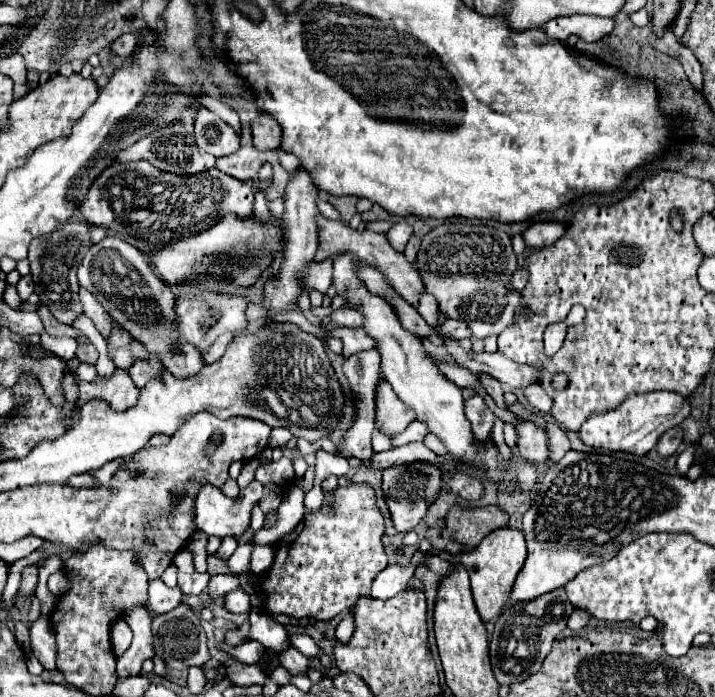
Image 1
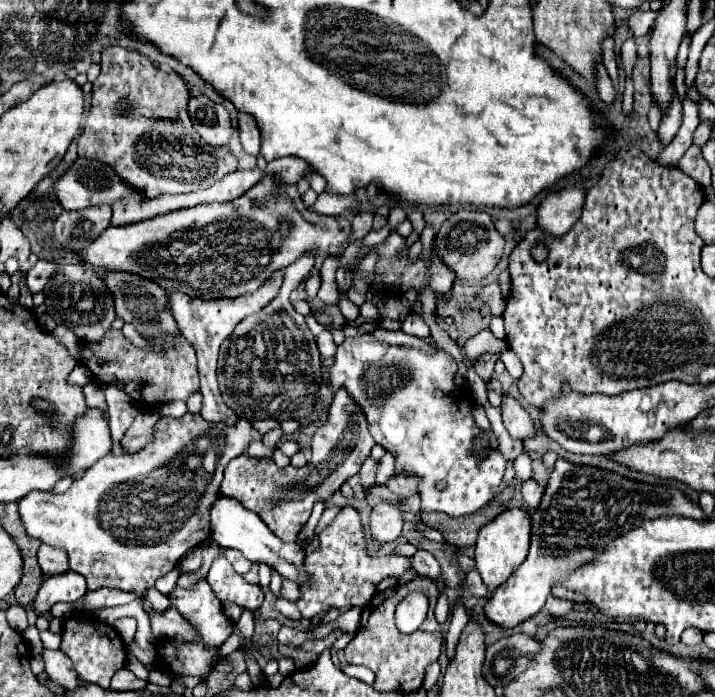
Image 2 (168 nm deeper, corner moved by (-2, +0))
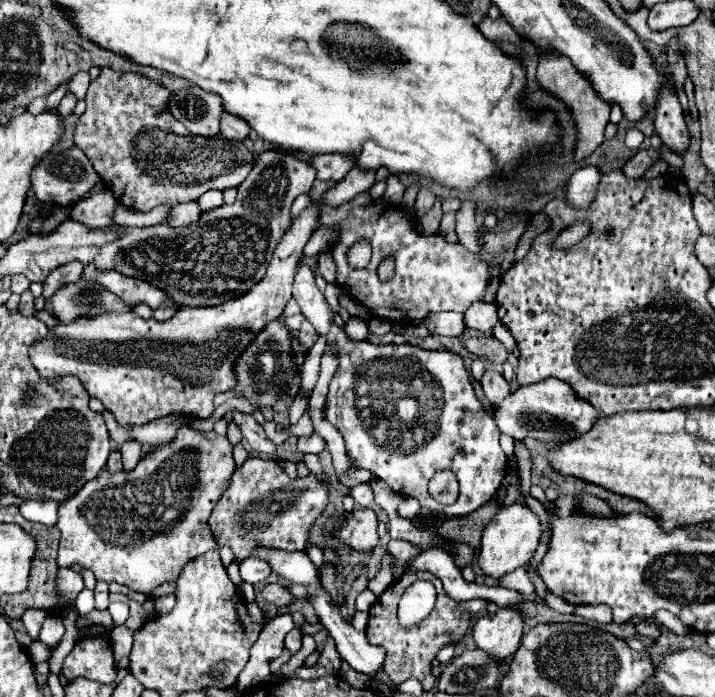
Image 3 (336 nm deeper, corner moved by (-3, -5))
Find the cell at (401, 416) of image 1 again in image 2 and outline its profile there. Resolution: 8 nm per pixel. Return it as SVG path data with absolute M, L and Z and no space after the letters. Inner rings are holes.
M367 335L345 339L343 345L337 347L335 365L331 367L329 379L333 389L345 385L351 397L363 407L375 443L399 457L397 469L405 469L421 477L421 511L443 511L453 517L461 517L483 509L499 493L505 473L505 457L499 451L489 453L485 461L477 457L473 439L479 435L479 429L471 417L475 403L471 394L469 399L465 388L453 383L457 373L455 361L443 351L429 357L419 349L381 345L385 343L373 341ZM371 367L379 371L397 369L397 387L389 391L375 389L369 393L365 373ZM393 401L401 401L401 415L387 415L393 409ZM437 481L447 483L445 491L435 489Z

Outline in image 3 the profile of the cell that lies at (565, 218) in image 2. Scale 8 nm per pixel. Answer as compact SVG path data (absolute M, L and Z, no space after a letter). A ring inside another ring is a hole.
M584 166L576 170L568 184L568 202L574 208L588 208L594 200L600 182L600 170L596 166Z

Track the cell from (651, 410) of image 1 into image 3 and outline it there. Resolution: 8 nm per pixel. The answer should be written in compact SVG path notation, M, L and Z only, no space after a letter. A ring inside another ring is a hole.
M556 378L540 380L528 386L518 386L500 404L492 404L492 412L494 412L496 426L500 428L502 434L512 436L514 440L536 438L552 444L560 444L578 434L586 434L596 422L596 418L602 416L600 410L596 410L586 400L578 398L568 384Z

